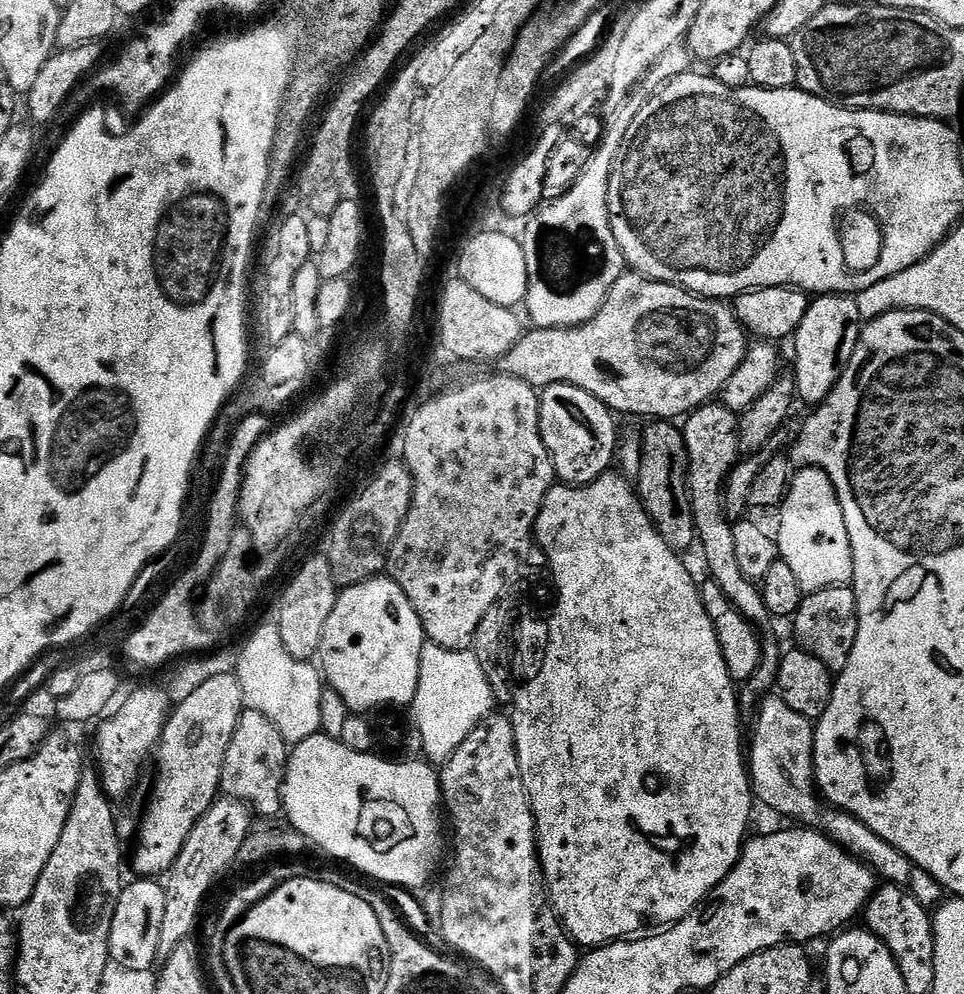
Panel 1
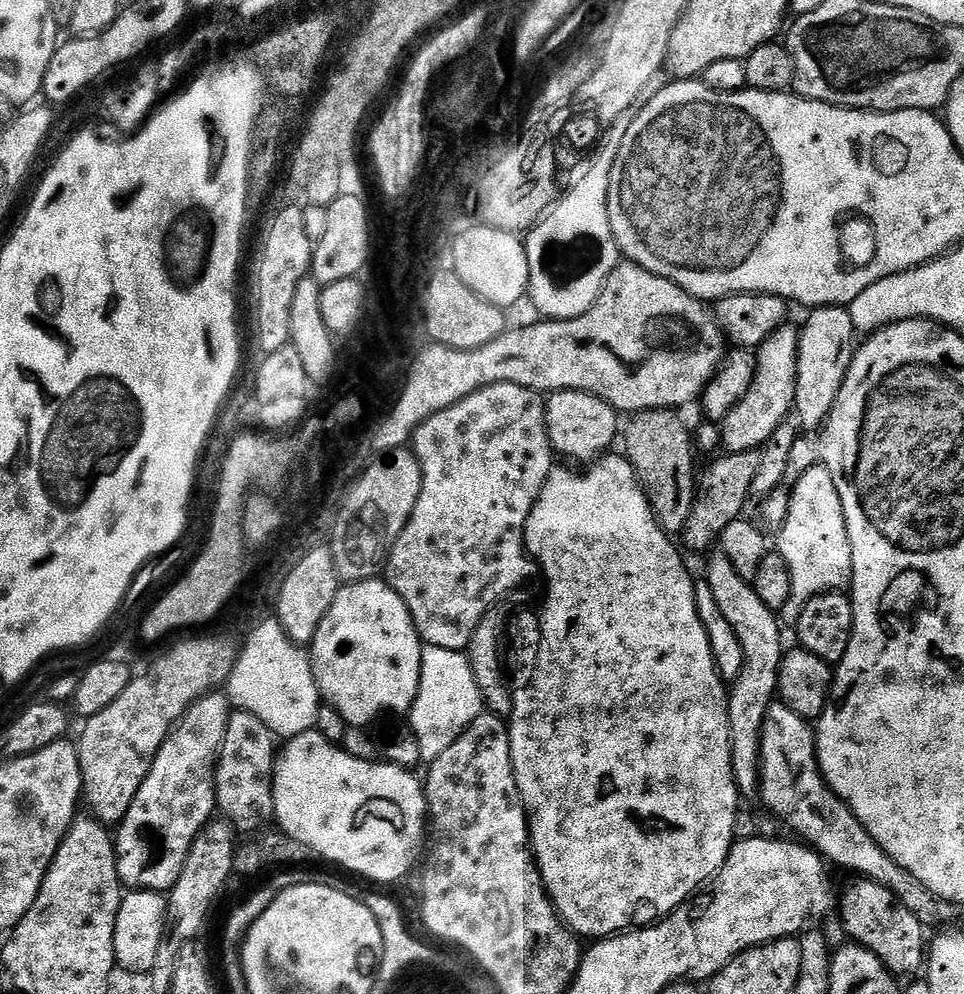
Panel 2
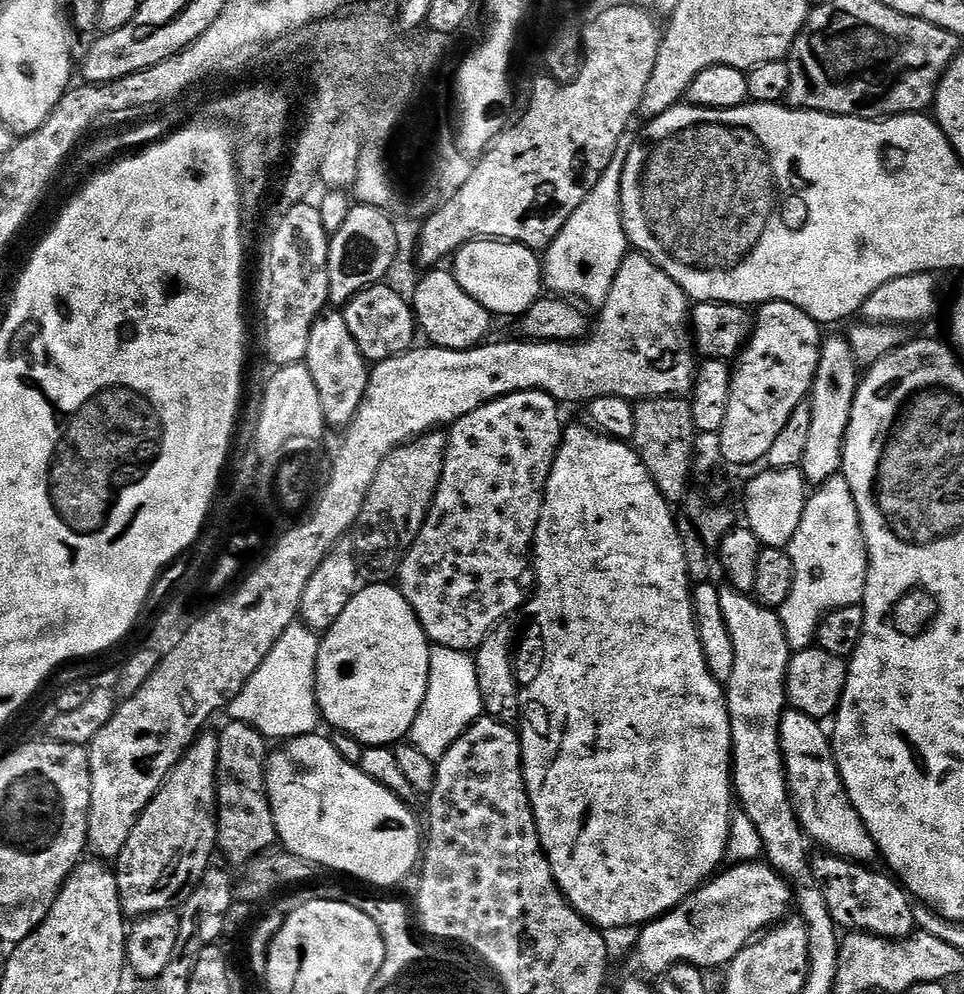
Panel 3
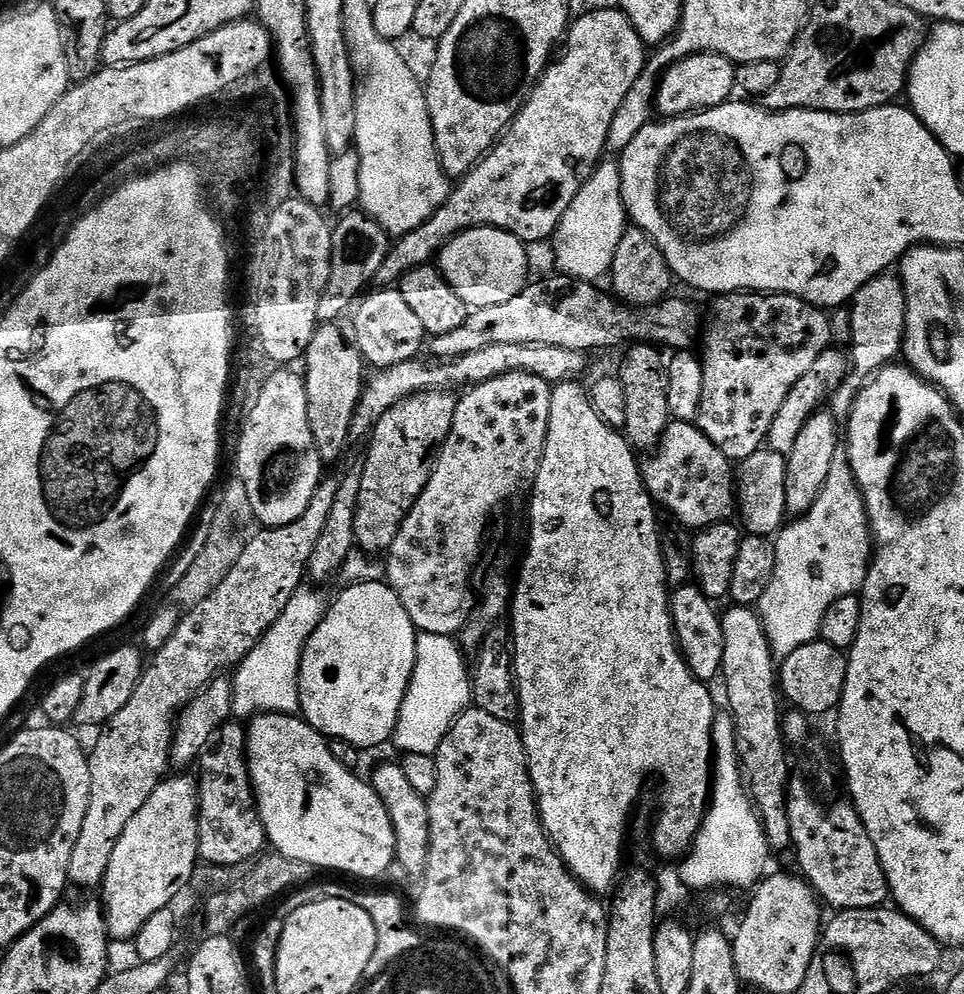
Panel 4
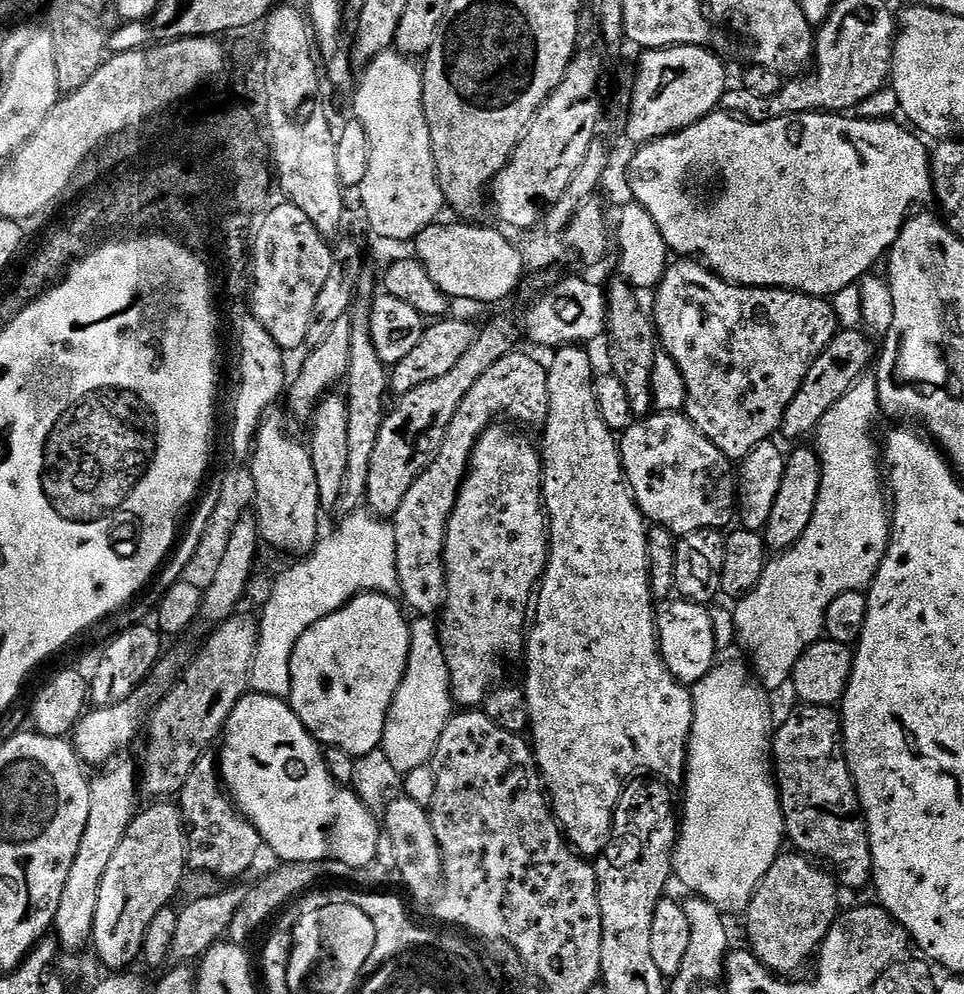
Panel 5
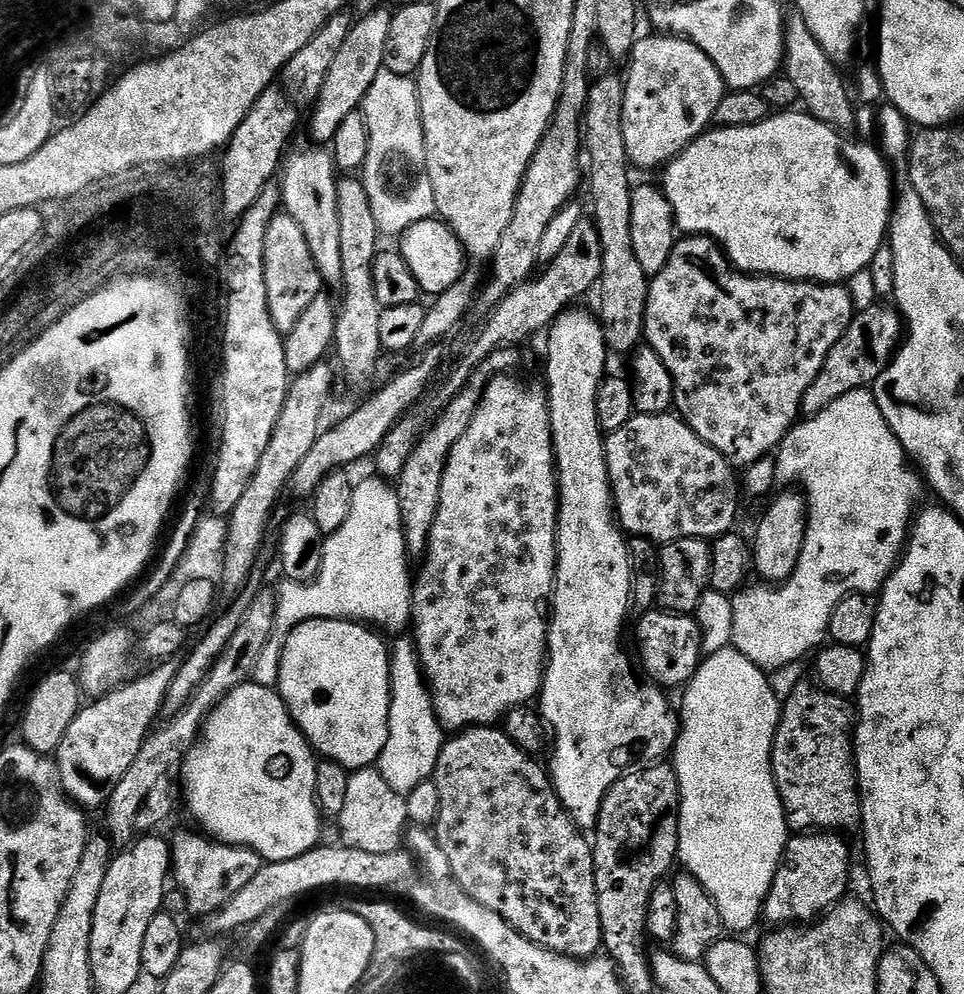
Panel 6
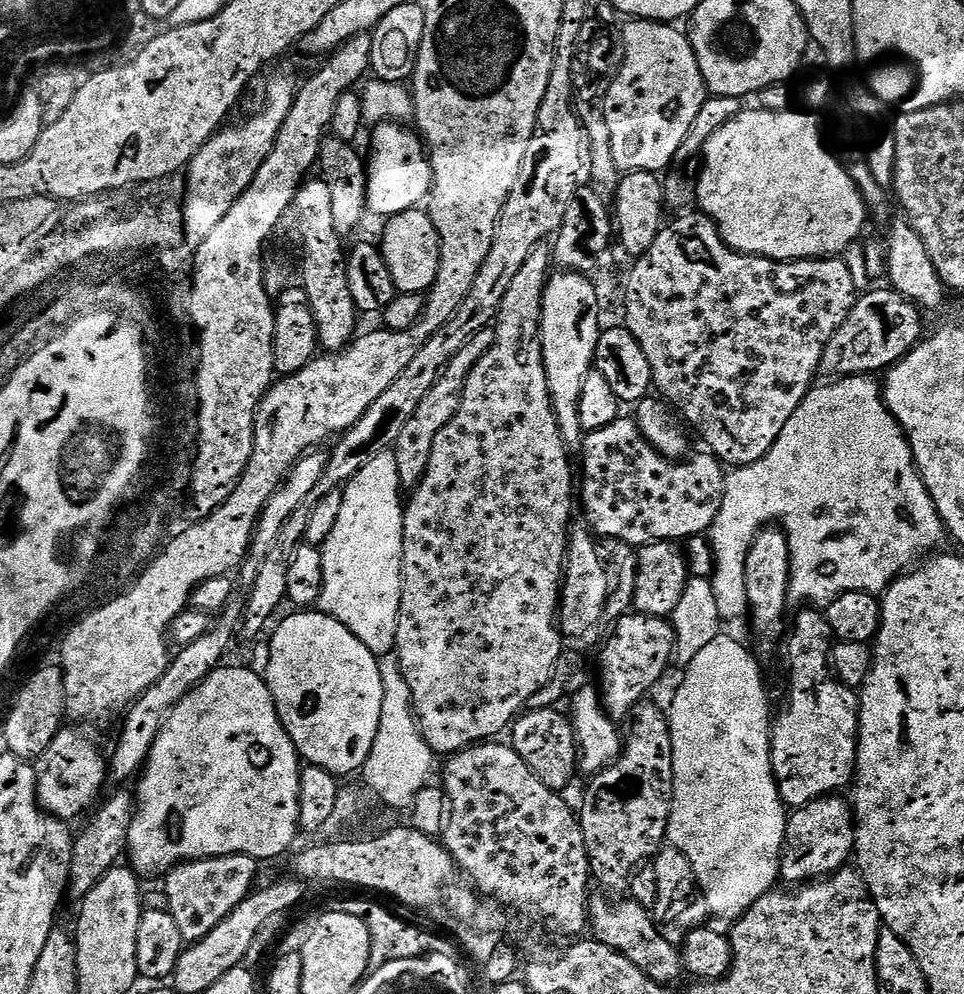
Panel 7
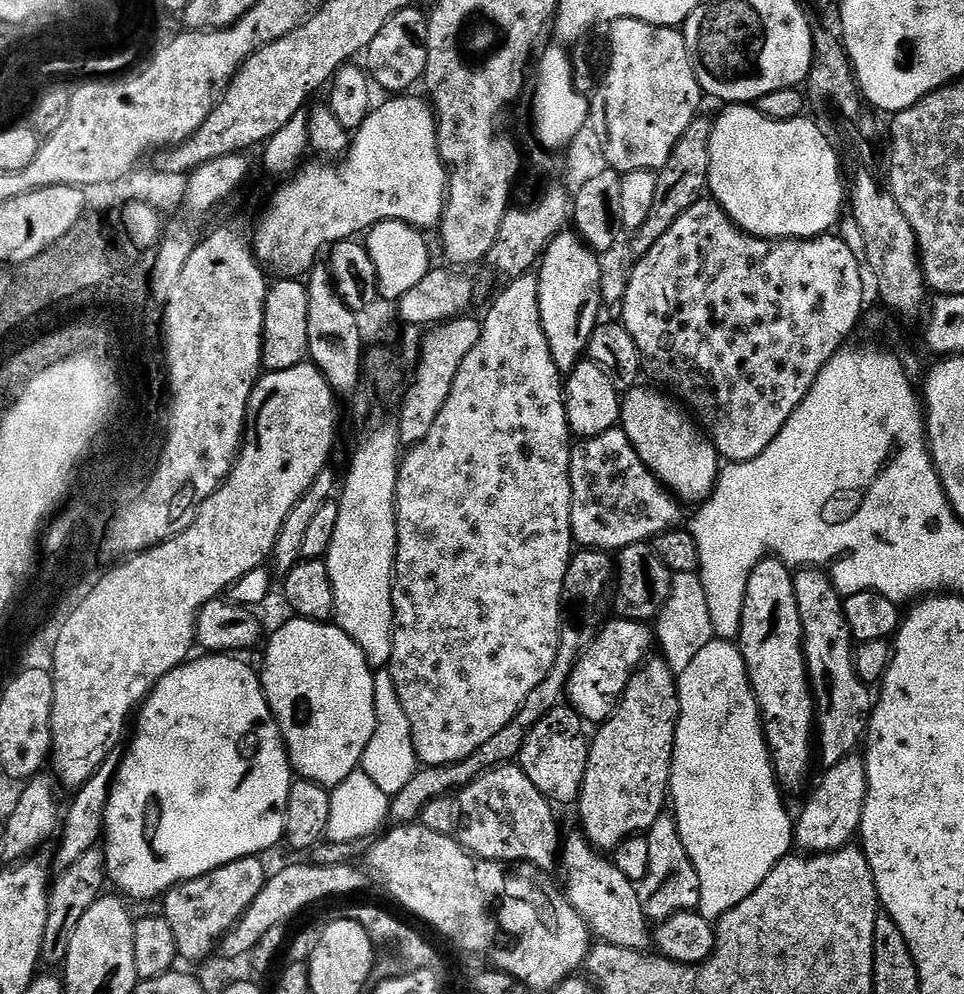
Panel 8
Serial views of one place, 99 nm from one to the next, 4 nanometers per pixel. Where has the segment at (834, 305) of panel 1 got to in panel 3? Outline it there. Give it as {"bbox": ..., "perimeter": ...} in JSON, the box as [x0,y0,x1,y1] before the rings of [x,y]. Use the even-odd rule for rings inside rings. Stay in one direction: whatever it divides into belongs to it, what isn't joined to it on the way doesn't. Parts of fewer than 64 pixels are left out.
{"bbox":[799,336,858,486],"perimeter":[[[832,336],[820,346],[820,357],[816,362],[816,376],[812,379],[810,395],[806,400],[808,423],[804,429],[804,448],[801,450],[799,469],[803,479],[812,486],[819,486],[841,471],[841,451],[848,426],[852,400],[858,383],[858,361],[850,343],[840,336]]]}

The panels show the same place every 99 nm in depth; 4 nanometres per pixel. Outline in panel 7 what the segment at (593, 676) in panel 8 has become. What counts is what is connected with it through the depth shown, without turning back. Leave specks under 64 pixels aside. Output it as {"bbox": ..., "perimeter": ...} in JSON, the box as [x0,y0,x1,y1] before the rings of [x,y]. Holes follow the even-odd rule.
{"bbox":[600,611,676,722],"perimeter":[[[633,611],[615,621],[616,629],[612,637],[604,644],[604,653],[600,656],[600,684],[602,704],[613,721],[620,722],[624,715],[631,713],[645,699],[644,696],[664,676],[664,671],[673,663],[676,646],[675,630],[663,616],[643,616],[641,612]]]}

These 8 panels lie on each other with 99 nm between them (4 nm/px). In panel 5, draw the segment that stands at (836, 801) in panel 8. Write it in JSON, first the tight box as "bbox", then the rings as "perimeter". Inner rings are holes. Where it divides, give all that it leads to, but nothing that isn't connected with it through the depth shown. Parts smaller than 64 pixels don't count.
{"bbox":[746,854,842,974],"perimeter":[[[803,854],[791,855],[777,856],[774,866],[770,866],[766,878],[762,878],[762,882],[756,888],[756,893],[752,895],[752,900],[746,909],[748,940],[752,943],[749,944],[750,950],[770,971],[777,974],[796,972],[808,959],[811,961],[823,945],[829,930],[832,929],[832,923],[836,921],[836,917],[842,911],[842,905],[840,905],[841,889],[834,879],[833,873],[825,870],[819,863],[813,862]]]}

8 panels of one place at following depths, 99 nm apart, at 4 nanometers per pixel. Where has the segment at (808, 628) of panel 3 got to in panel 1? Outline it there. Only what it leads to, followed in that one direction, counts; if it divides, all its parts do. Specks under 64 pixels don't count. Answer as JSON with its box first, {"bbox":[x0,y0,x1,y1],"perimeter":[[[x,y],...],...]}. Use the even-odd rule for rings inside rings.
{"bbox":[778,469,854,593],"perimeter":[[[799,469],[791,477],[779,512],[778,556],[786,562],[786,566],[790,566],[790,570],[794,570],[794,578],[798,578],[805,593],[851,585],[854,558],[850,534],[847,533],[846,518],[843,517],[835,487],[823,469]]]}

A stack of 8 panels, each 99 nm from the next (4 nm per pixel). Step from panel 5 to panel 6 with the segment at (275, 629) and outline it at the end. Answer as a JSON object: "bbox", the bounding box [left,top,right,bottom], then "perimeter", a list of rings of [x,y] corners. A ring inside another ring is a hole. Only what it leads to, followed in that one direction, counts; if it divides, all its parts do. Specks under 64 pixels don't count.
{"bbox":[277,480,413,633],"perimeter":[[[380,480],[357,483],[352,489],[352,505],[346,522],[342,522],[342,526],[338,526],[338,530],[323,541],[320,575],[307,584],[285,579],[284,585],[278,588],[277,625],[281,629],[291,630],[307,620],[351,620],[363,622],[385,633],[407,629],[412,618],[413,585],[410,576],[408,580],[408,564],[404,558],[406,547],[397,489],[392,486],[387,488]]]}

